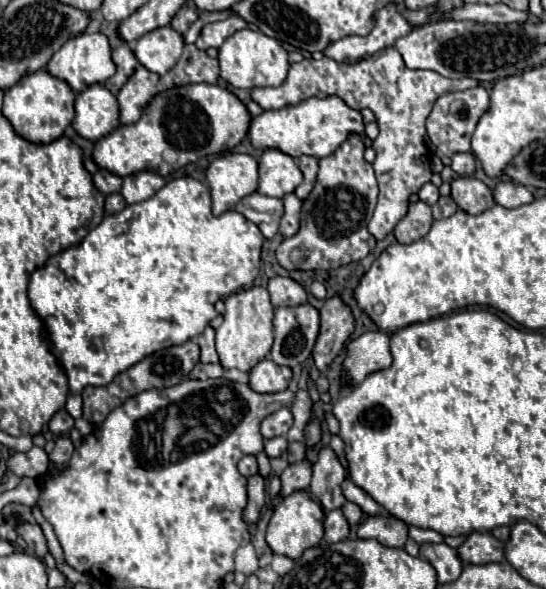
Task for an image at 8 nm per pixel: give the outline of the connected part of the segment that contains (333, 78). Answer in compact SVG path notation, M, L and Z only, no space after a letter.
M389 46L373 54L371 58L359 60L355 64L339 64L327 56L323 56L321 60L305 58L299 64L291 64L289 76L281 86L253 88L251 98L263 110L277 110L283 106L291 106L311 96L317 98L339 96L353 110L363 110L363 108L373 110L379 124L379 136L373 142L373 148L377 152L373 168L379 180L379 200L375 214L369 222L369 230L377 240L383 240L407 214L409 196L431 180L431 158L423 140L425 120L435 100L441 94L455 90L457 86L459 90L467 90L479 86L479 82L473 78L451 80L431 70L409 70L403 64L401 54L393 46Z

